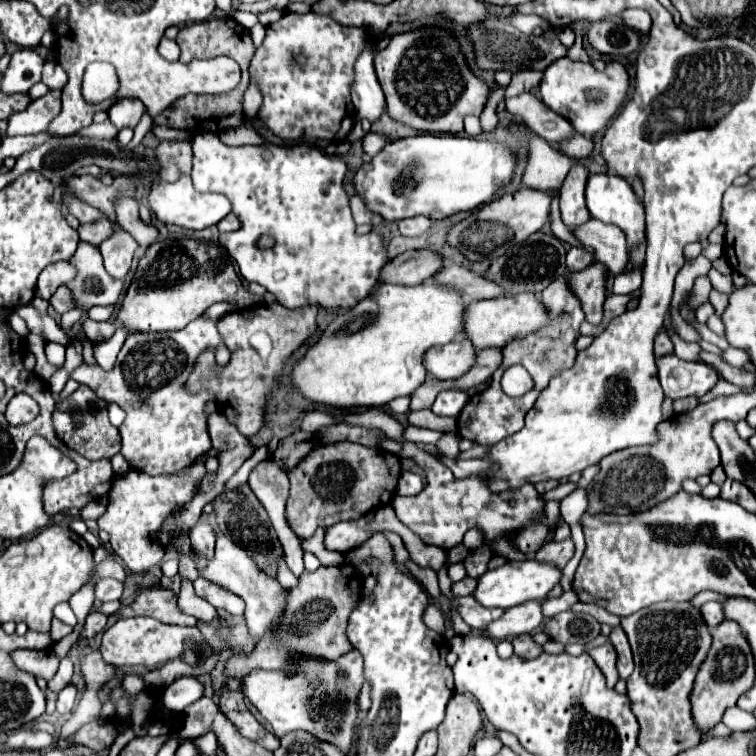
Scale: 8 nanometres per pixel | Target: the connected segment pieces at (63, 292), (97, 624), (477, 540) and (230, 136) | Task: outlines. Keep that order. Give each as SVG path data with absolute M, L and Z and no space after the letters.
M64 285L60 286L56 290L54 295L50 298L49 303L54 310L61 315L64 314L64 311L68 311L76 307L71 291Z
M90 613L86 617L86 623L84 623L84 629L82 629L82 637L84 639L90 639L94 637L96 633L104 631L106 629L106 624L108 621L108 616L102 613Z
M472 528L465 533L462 543L469 550L475 550L476 548L483 545L483 542L484 536L482 531L478 528Z
M244 127L244 129L232 129L232 133L222 133L220 139L226 145L262 145L264 139L258 135L254 127Z

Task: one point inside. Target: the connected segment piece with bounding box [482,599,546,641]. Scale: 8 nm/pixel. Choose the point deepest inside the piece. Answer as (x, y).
(524, 618)

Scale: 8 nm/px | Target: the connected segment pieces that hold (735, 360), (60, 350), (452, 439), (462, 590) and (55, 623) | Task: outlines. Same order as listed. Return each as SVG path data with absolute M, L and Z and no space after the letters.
M730 347L730 349L724 351L724 361L728 361L734 367L744 367L744 365L752 363L750 355L746 351L742 351L742 349L736 349L736 347Z
M46 343L46 357L48 357L48 361L52 363L52 365L62 365L64 363L64 353L66 353L66 349L64 349L64 345L60 345L60 343Z
M452 431L452 433L444 433L444 437L436 443L438 451L444 455L444 457L458 457L460 455L460 449L458 449L458 433Z
M466 575L462 581L452 583L452 593L458 595L458 597L462 597L462 595L474 595L474 591L476 591L476 579L474 577Z
M52 619L52 631L50 631L50 635L54 637L54 641L60 641L62 637L66 637L66 635L70 635L72 633L72 629L68 627L68 625L64 625L62 621L58 621L58 619Z

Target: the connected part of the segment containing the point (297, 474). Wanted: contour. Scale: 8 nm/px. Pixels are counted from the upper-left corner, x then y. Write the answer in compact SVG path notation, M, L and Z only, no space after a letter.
M346 441L312 449L312 453L308 453L288 475L290 477L290 497L286 505L288 523L292 525L296 535L308 539L314 535L318 527L328 529L340 521L358 519L370 509L384 507L396 495L400 471L402 465L398 455L384 449L372 449Z

